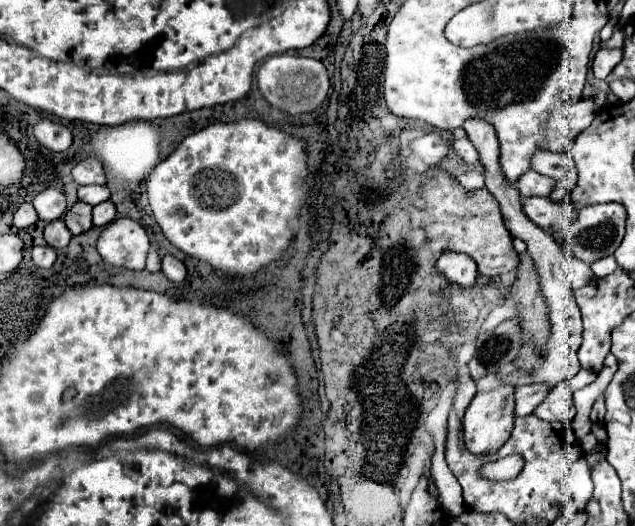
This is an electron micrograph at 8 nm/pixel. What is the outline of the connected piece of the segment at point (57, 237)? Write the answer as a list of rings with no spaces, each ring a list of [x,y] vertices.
[[[62,218],[50,222],[50,224],[44,228],[44,240],[46,240],[48,246],[52,246],[52,248],[66,248],[68,242],[70,242],[70,238],[72,238],[72,234],[70,234],[70,230],[66,228],[66,224],[64,224]]]

